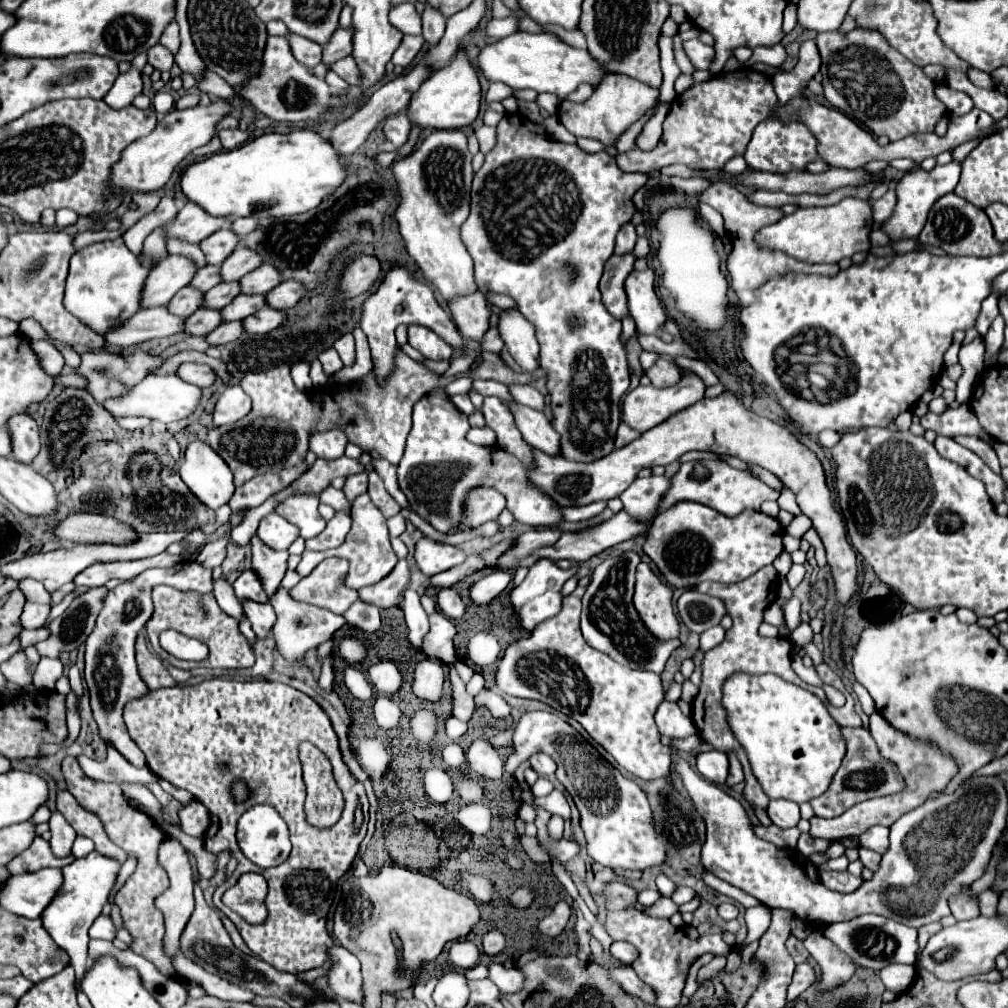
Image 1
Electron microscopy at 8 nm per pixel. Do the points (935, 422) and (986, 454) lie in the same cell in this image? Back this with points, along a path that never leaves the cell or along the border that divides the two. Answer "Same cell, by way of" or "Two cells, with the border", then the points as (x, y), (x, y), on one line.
Two cells, with the border (953, 437), (958, 435), (976, 436), (980, 439), (983, 439), (986, 443), (989, 443), (991, 446), (993, 446)

